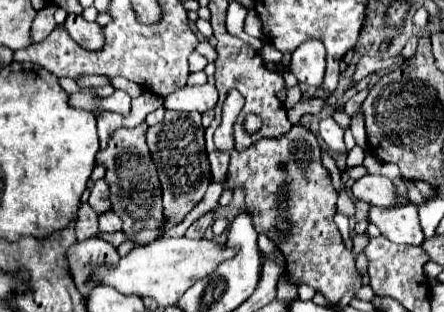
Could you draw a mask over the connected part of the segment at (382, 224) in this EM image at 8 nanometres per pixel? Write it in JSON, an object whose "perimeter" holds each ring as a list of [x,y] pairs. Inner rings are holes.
{"perimeter":[[[371,206],[369,222],[373,222],[385,238],[397,244],[421,244],[425,238],[415,206]]]}

